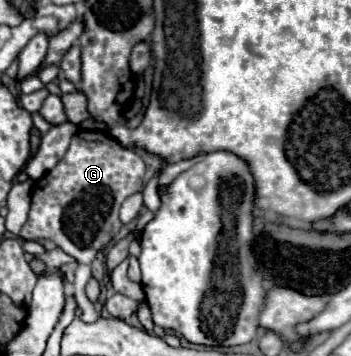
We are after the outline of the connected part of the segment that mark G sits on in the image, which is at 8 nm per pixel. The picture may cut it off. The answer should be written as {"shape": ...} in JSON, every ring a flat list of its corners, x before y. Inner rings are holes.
{"shape":[[80,130,72,138,66,156,46,172,32,190,32,208,20,236,24,240,48,238,66,254,76,258,78,270,74,280,74,298,82,310,80,318,84,322,96,322,100,318,100,312,96,312,84,292,86,282,92,278,92,260,120,232,122,224,118,220,118,210,128,196,144,190,142,176,144,162,134,150,120,146,120,142,108,132,102,136,96,130]]}

